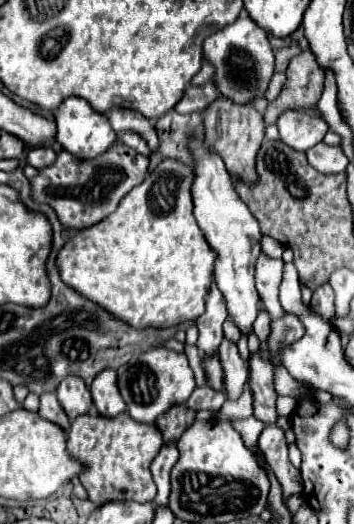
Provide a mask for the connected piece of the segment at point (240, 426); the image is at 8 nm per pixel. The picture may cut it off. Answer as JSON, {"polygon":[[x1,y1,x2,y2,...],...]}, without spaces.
{"polygon":[[250,416,250,418,244,418,244,420,234,418,234,420,230,420,230,424,236,426,236,432,240,432,244,444,252,450,252,454,254,454,256,460,258,460,258,464,260,464,262,468,266,468,266,462,262,462,262,458,258,456,258,454,260,454,260,452,258,452,258,436,260,436,262,430,266,428,266,424,264,424,262,420,256,420,256,416]]}

